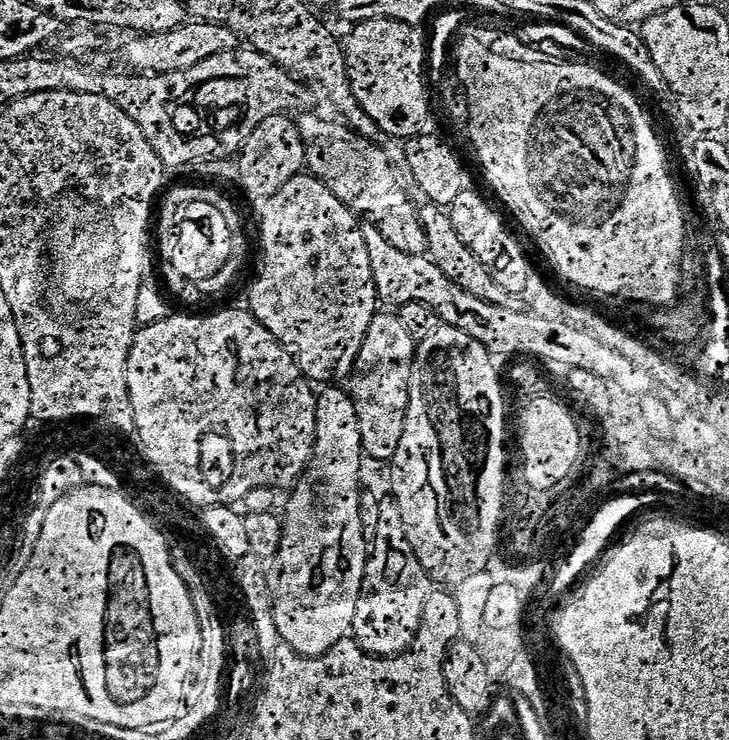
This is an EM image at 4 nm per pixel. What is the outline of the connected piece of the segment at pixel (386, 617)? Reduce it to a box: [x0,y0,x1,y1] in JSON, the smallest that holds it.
[351,498,434,658]

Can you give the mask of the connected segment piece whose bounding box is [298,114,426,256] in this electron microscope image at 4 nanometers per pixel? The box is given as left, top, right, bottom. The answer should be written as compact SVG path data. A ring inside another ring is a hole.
M308 114L299 121L300 136L304 140L306 168L316 179L321 180L332 193L355 212L357 217L368 219L367 223L377 228L398 250L411 256L425 255L424 231L420 225L417 205L412 205L392 160L376 144L371 144L364 134L354 134L343 123L331 124L328 120L315 120Z

